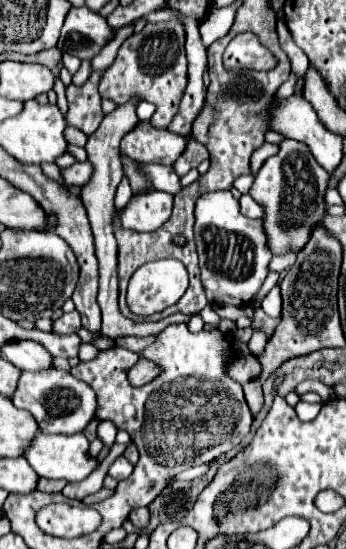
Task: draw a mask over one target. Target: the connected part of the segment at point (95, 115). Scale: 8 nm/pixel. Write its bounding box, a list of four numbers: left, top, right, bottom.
[65,70,105,136]

